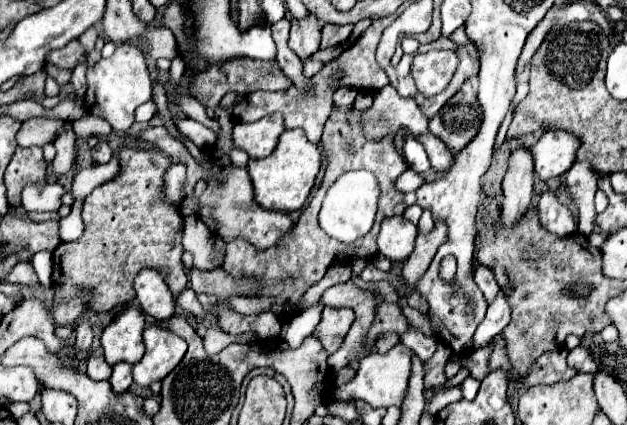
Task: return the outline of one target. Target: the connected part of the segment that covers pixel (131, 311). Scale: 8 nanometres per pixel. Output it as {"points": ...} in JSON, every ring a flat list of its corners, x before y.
{"points":[[126,306,102,332,102,348,110,366,118,362,136,364,144,356,142,332,146,328,144,312,136,306]]}

